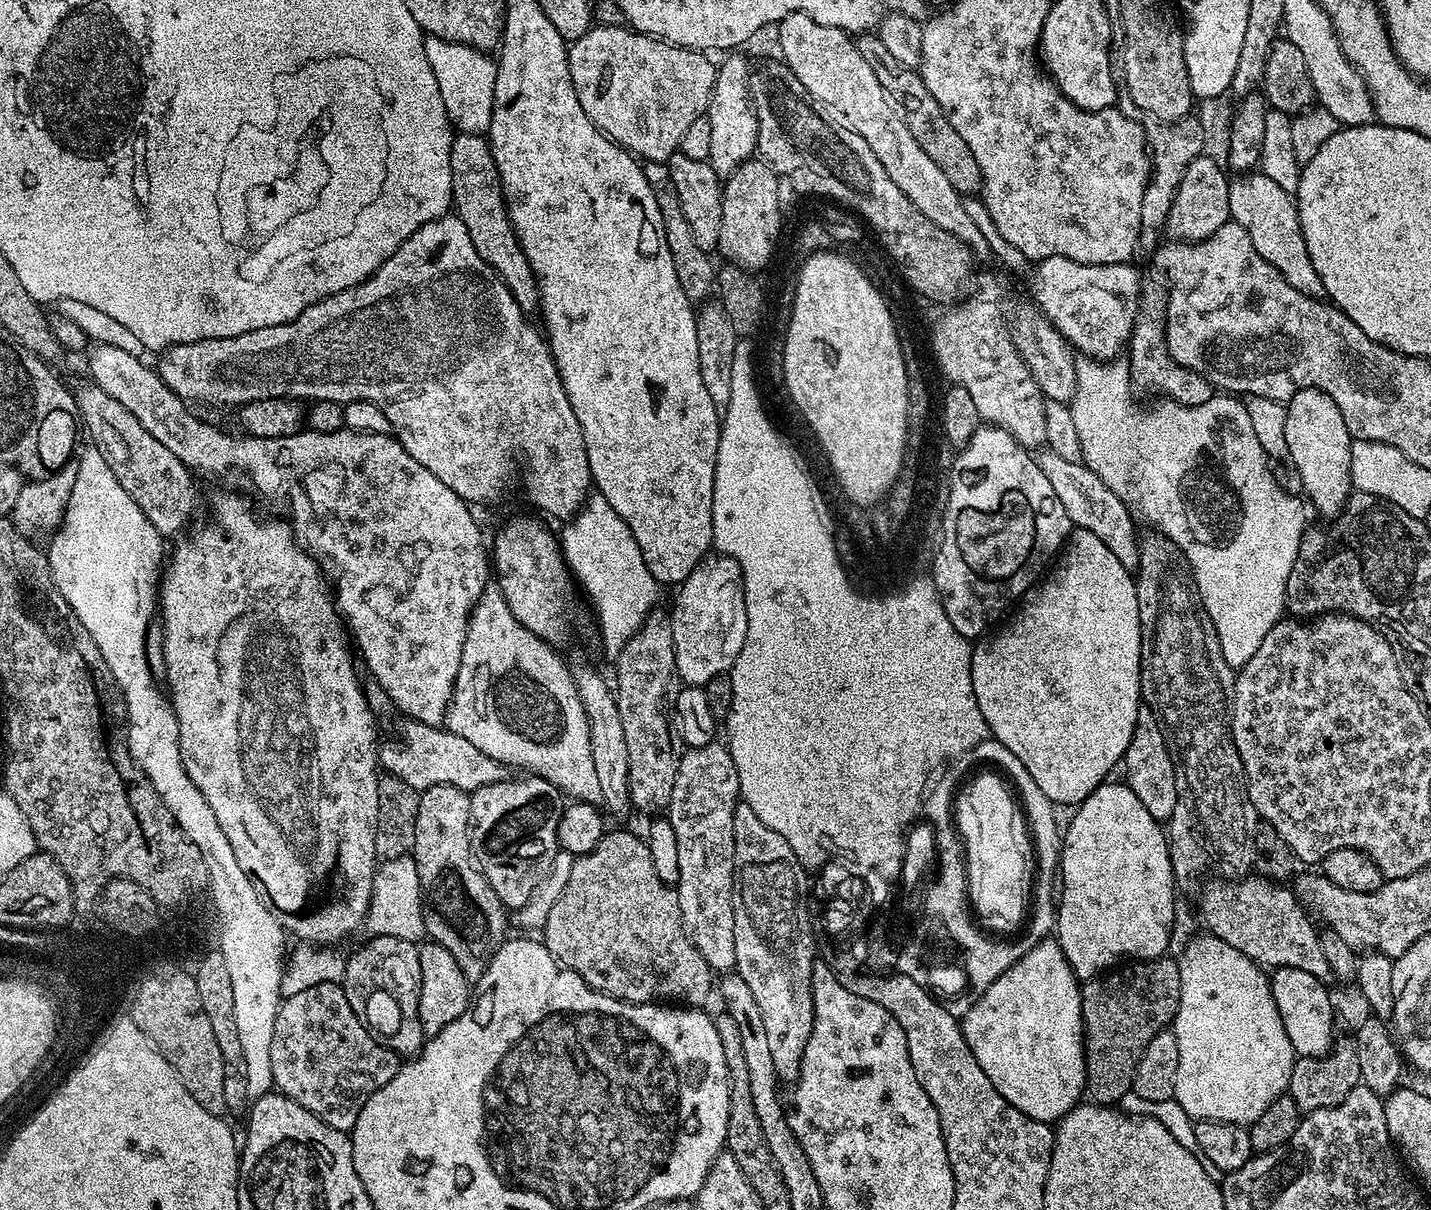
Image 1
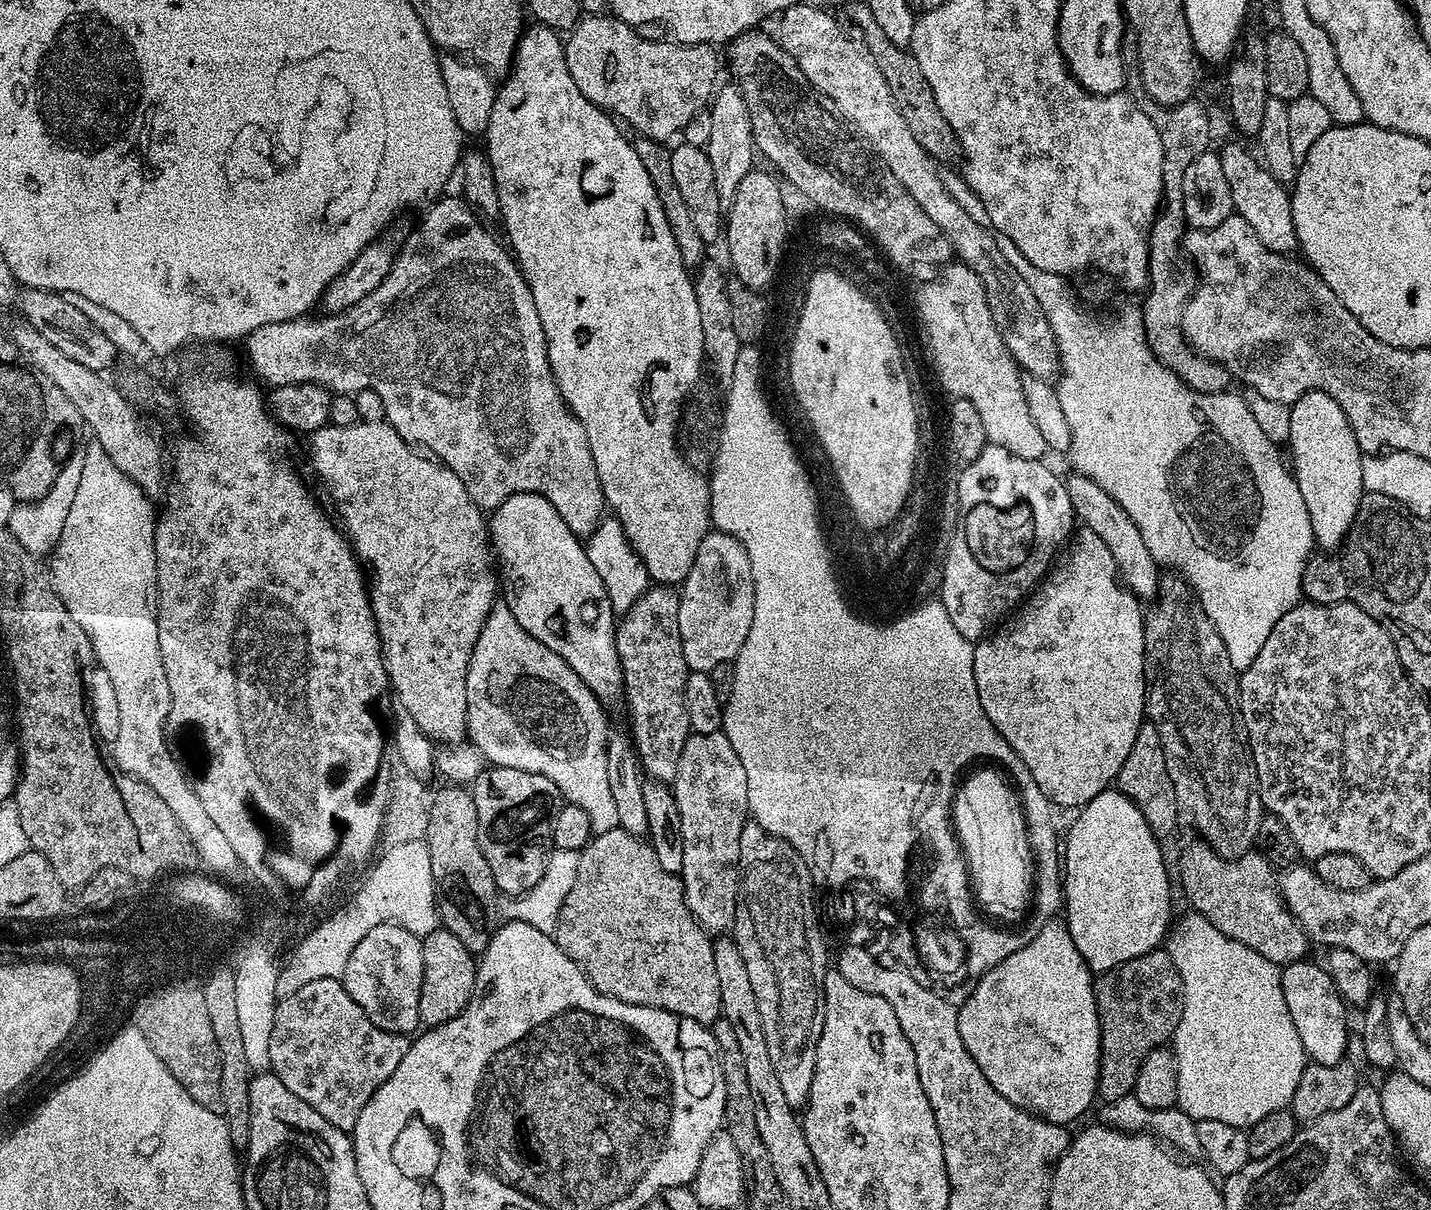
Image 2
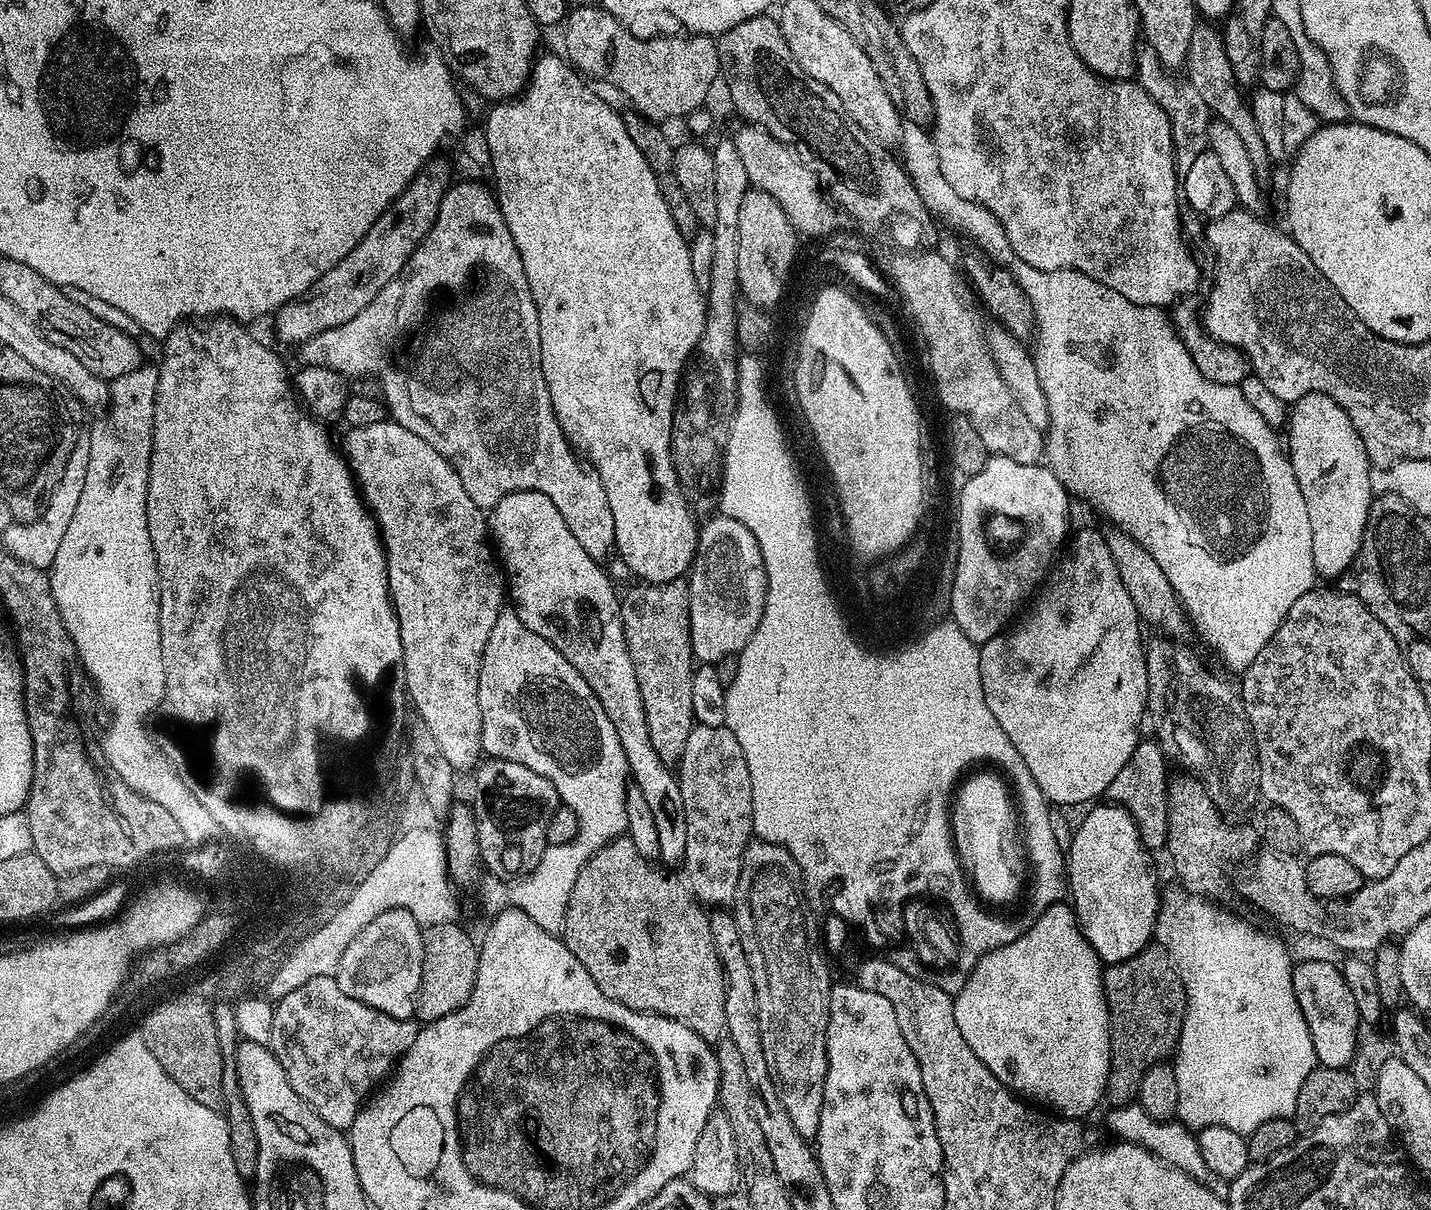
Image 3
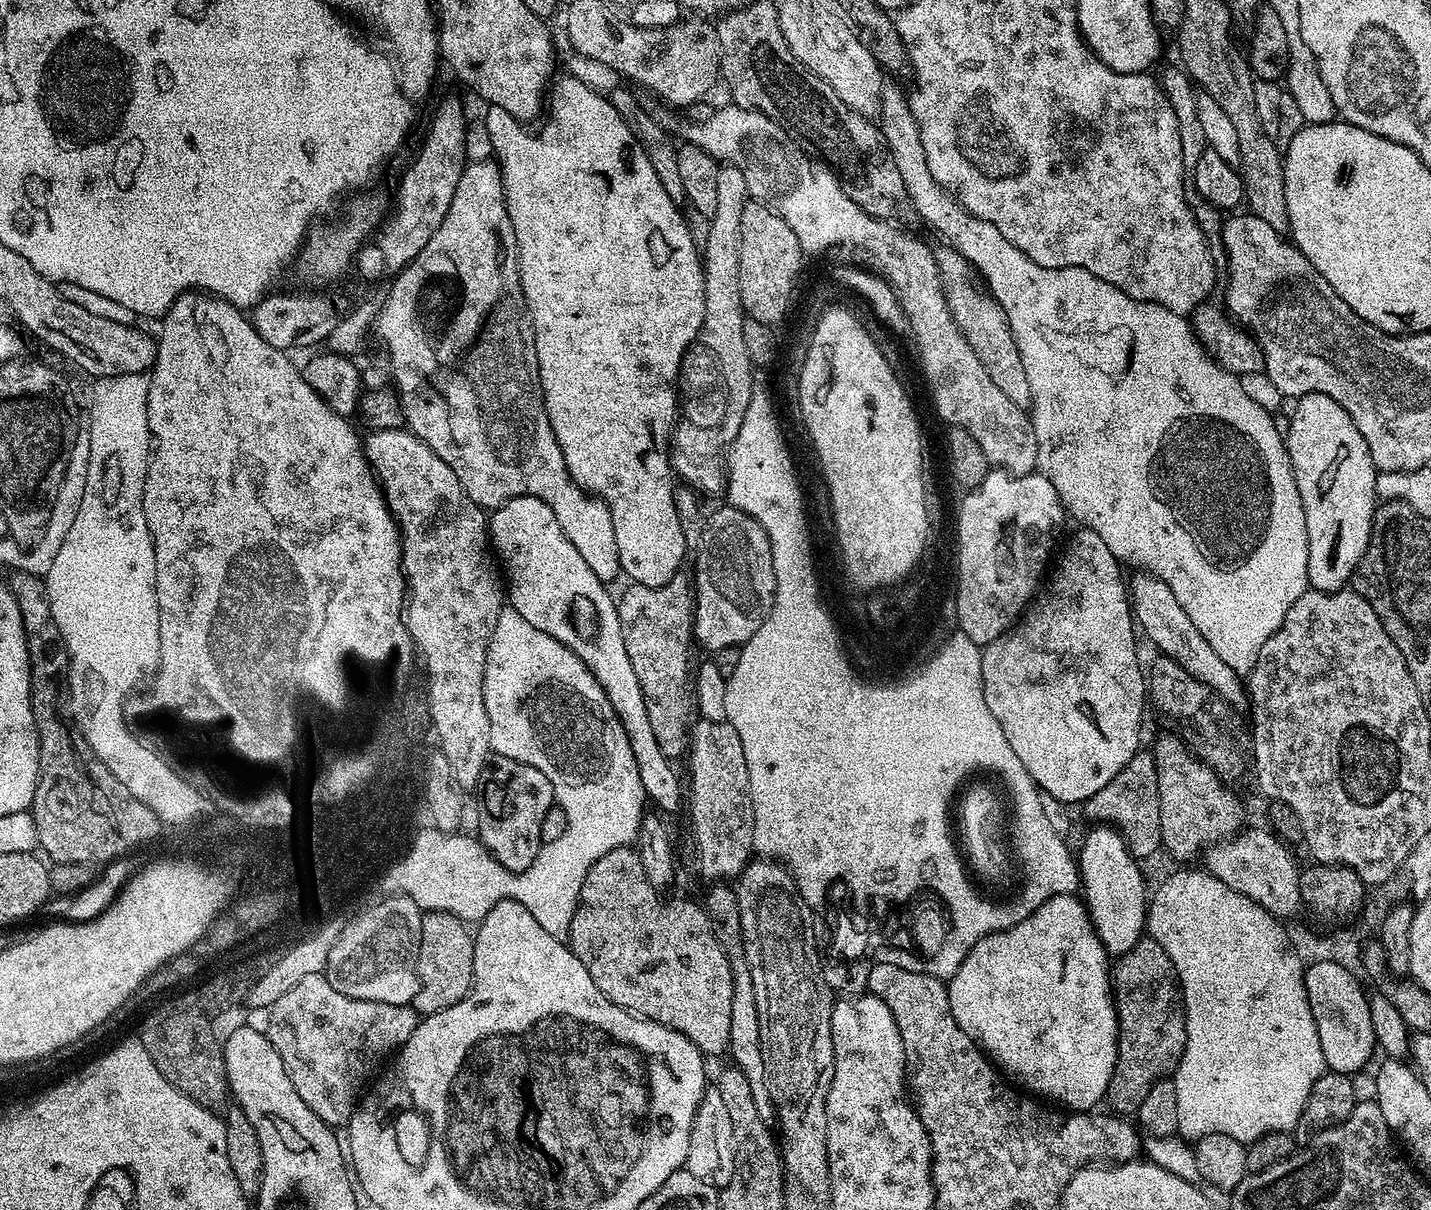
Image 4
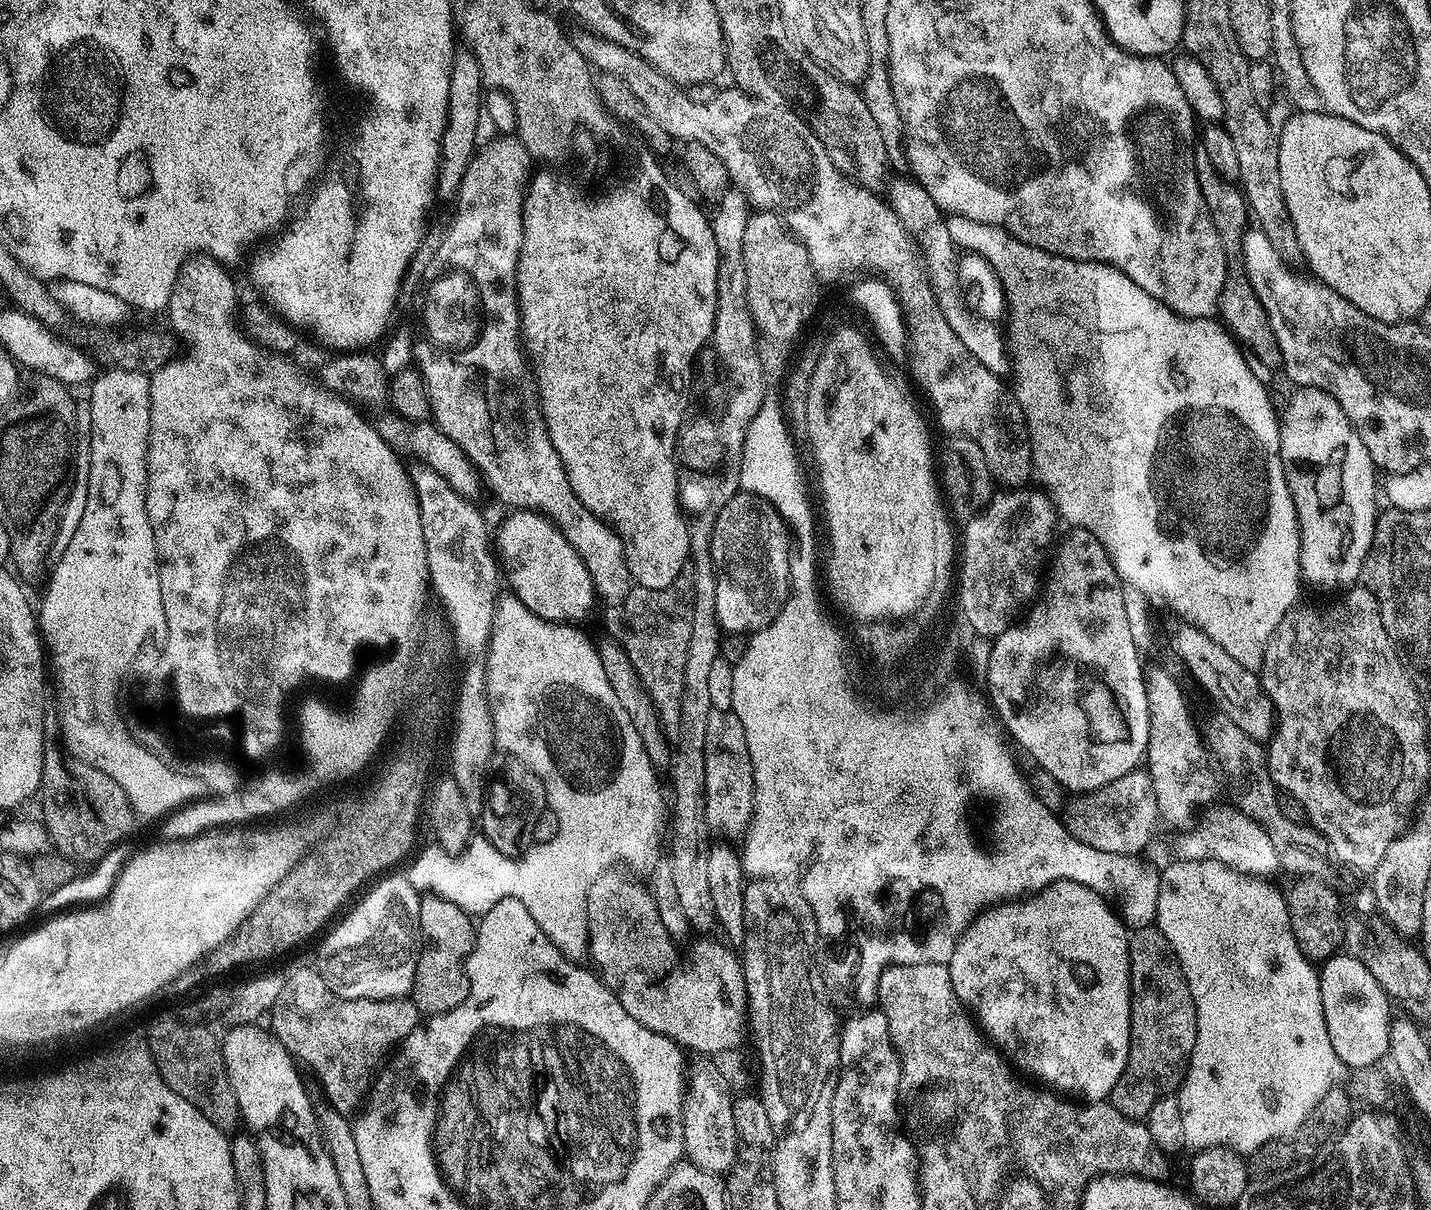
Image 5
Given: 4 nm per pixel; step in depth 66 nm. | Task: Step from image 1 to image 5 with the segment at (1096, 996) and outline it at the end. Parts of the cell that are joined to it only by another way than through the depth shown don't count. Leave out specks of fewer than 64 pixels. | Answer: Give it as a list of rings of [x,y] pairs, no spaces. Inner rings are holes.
[[[1159,928],[1135,929],[1128,942],[1130,1050],[1110,1102],[1131,1120],[1147,1117],[1150,1106],[1183,1077],[1196,1041],[1196,1011],[1176,955]]]

